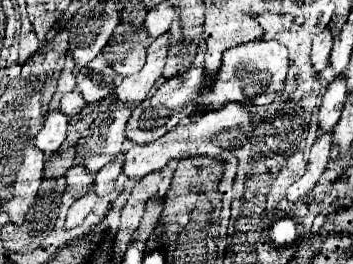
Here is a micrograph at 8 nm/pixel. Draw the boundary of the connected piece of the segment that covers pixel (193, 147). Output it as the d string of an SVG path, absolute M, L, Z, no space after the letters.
M227 104L225 108L205 112L195 122L189 122L185 126L179 124L169 134L161 136L157 142L133 146L125 154L123 174L127 174L129 178L143 178L155 170L165 168L167 162L173 158L179 160L179 158L187 158L187 156L217 156L225 150L237 150L239 146L243 146L247 142L249 132L251 132L251 120L249 120L247 108L241 104Z

